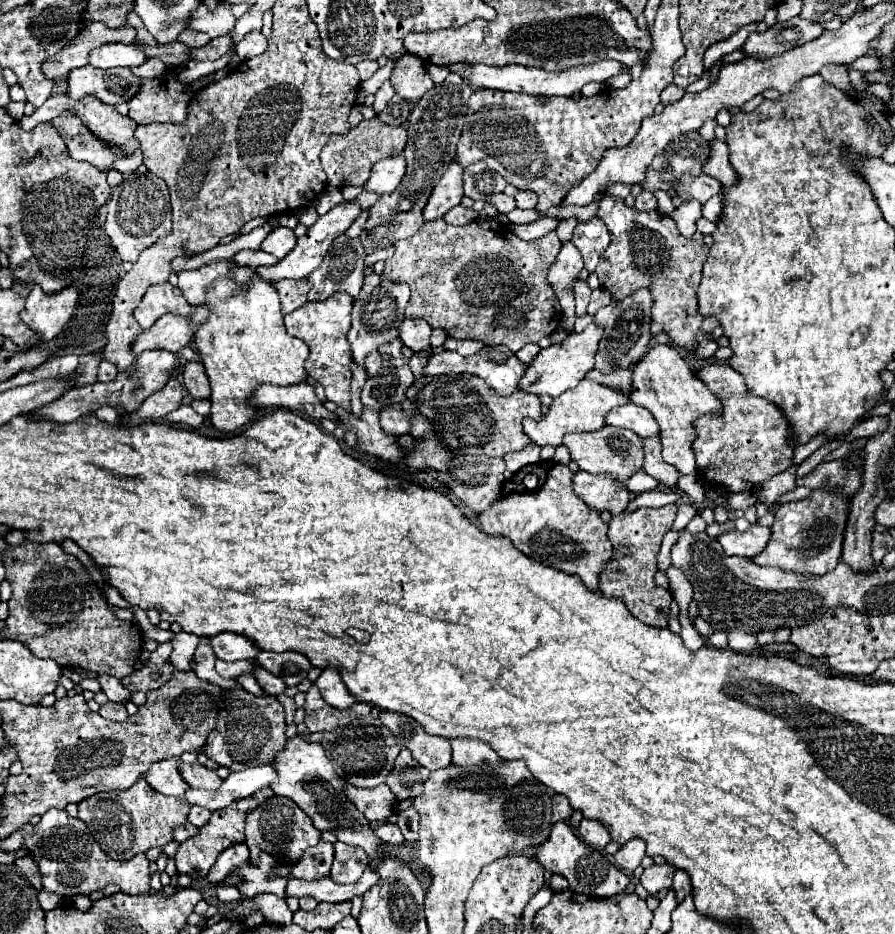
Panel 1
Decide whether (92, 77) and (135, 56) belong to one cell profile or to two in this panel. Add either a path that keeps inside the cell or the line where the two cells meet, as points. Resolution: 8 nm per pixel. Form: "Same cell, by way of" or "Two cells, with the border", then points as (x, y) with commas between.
Two cells, with the border (90, 65), (96, 66), (97, 68), (103, 70), (118, 67), (127, 67), (131, 69)

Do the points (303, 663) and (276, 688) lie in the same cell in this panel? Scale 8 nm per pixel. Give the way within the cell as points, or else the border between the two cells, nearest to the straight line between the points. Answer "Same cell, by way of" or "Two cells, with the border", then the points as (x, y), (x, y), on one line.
Two cells, with the border (257, 664), (265, 668), (267, 672), (273, 673), (275, 676), (278, 676), (286, 684), (286, 687)

